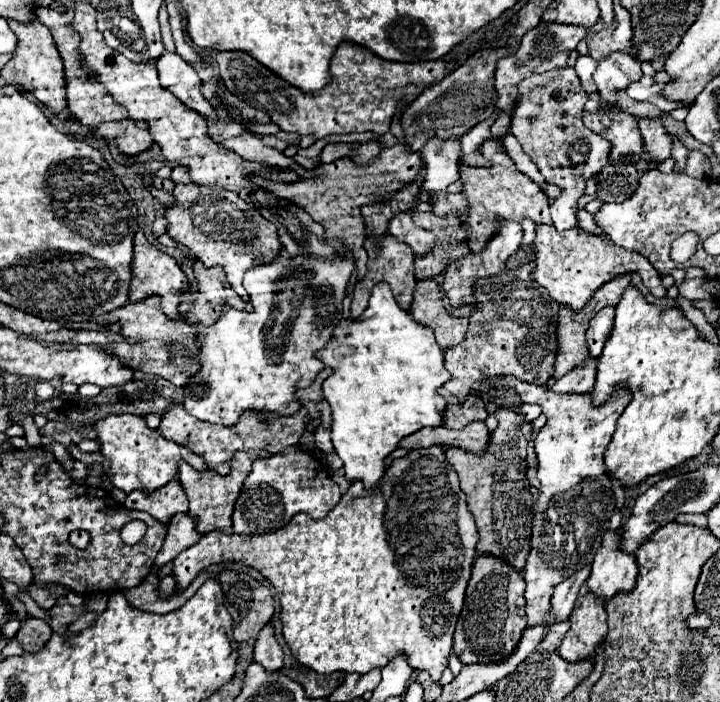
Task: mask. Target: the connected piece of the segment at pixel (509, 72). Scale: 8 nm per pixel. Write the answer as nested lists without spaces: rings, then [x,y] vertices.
[[[543,22],[539,26],[535,26],[535,30],[529,30],[521,40],[519,40],[519,50],[515,50],[515,54],[507,54],[507,58],[499,60],[499,66],[495,68],[495,90],[497,90],[497,120],[491,126],[491,134],[495,134],[495,138],[503,138],[509,132],[509,122],[511,118],[507,118],[507,114],[511,112],[511,106],[515,104],[515,94],[517,94],[517,84],[531,76],[531,74],[543,74],[547,70],[555,70],[555,68],[563,68],[567,64],[569,52],[577,48],[577,44],[581,42],[581,38],[587,34],[587,28],[583,26],[563,26],[563,24],[553,24],[553,22]]]

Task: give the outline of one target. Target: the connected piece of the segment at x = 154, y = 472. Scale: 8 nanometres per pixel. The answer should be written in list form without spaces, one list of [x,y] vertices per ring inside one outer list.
[[[109,414],[103,418],[103,422],[95,422],[93,430],[97,432],[97,438],[101,442],[101,454],[107,458],[109,464],[109,480],[115,488],[123,492],[133,490],[155,490],[159,486],[165,486],[169,480],[177,476],[177,462],[185,460],[197,470],[205,470],[207,464],[197,454],[191,454],[187,446],[179,446],[177,442],[171,442],[151,430],[143,418],[135,414]]]

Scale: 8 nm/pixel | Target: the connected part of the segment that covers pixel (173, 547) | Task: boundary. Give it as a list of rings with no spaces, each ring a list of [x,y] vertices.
[[[175,514],[175,518],[171,518],[171,522],[167,524],[167,536],[155,558],[155,564],[157,566],[167,564],[181,550],[193,546],[197,540],[199,532],[195,530],[195,518],[191,518],[189,514]]]

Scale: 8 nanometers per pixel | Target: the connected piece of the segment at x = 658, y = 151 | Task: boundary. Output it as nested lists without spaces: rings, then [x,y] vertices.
[[[639,118],[639,130],[643,138],[643,152],[653,158],[651,166],[657,166],[665,158],[671,156],[671,140],[669,132],[661,126],[659,120],[649,120],[649,118]]]

